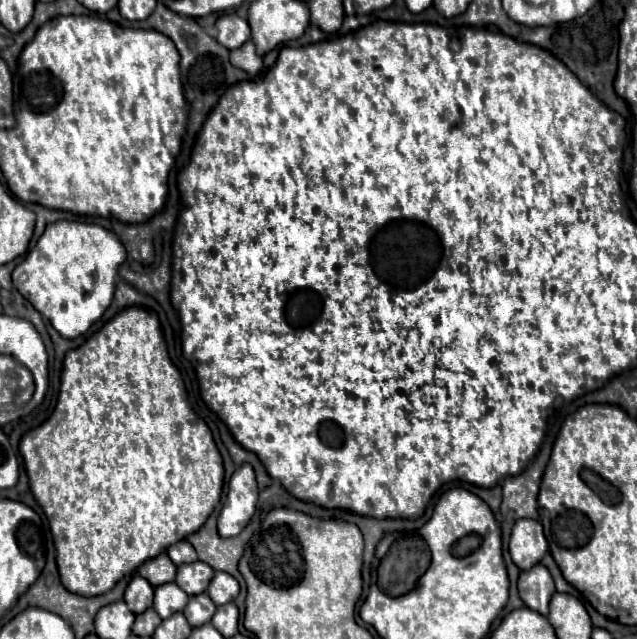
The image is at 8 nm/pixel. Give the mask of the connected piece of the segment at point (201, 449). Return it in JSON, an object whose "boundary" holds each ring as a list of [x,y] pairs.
{"boundary":[[[139,306],[125,308],[113,320],[109,320],[97,334],[93,334],[83,346],[67,352],[65,362],[63,362],[63,374],[61,374],[61,398],[55,406],[55,412],[51,414],[51,418],[45,424],[27,432],[21,438],[19,450],[25,460],[29,484],[31,484],[35,500],[39,502],[39,506],[43,508],[43,512],[49,520],[49,528],[53,534],[59,576],[61,576],[63,586],[67,590],[71,590],[73,594],[79,594],[79,596],[105,594],[123,576],[133,574],[143,562],[159,556],[161,552],[167,550],[167,546],[171,546],[179,540],[185,540],[189,534],[199,530],[203,526],[203,522],[209,518],[209,514],[213,512],[213,508],[219,504],[221,488],[223,488],[223,462],[221,462],[221,456],[213,442],[211,430],[189,406],[183,376],[189,376],[189,370],[175,366],[173,356],[169,356],[165,338],[149,322],[149,312]]]}

